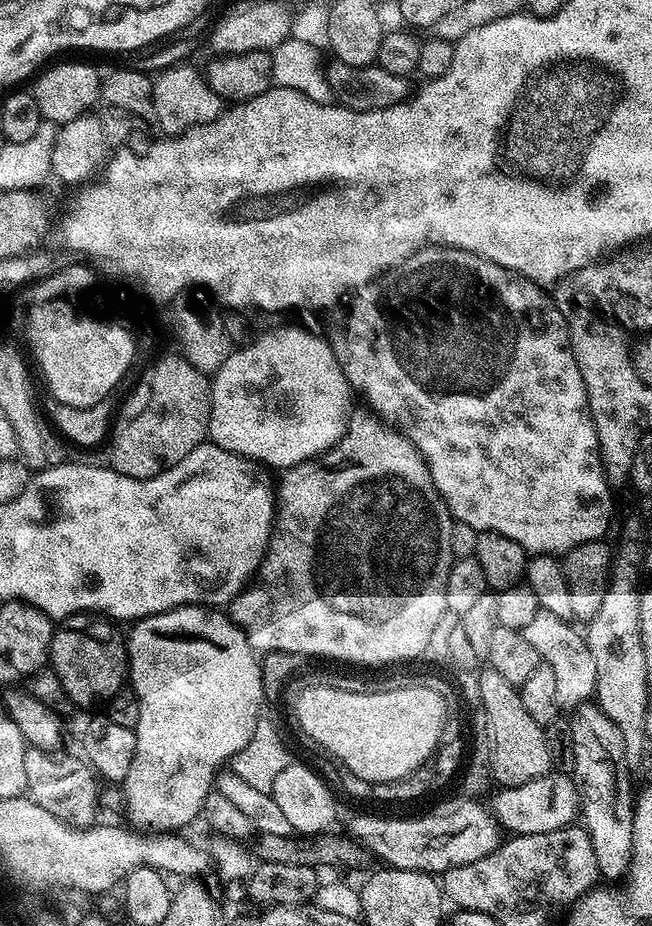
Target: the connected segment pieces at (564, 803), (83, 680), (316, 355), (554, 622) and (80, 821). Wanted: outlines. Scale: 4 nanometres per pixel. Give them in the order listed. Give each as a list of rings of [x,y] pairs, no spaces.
[[[568,774],[534,778],[534,782],[526,782],[517,788],[500,788],[497,793],[490,803],[491,811],[501,829],[509,828],[509,833],[518,836],[546,834],[550,830],[569,827],[580,811],[580,792],[576,789],[576,780]]]
[[[77,614],[59,621],[58,627],[53,631],[50,668],[62,682],[66,694],[70,694],[70,698],[76,703],[77,709],[92,708],[96,703],[100,706],[107,705],[108,699],[125,687],[126,636],[123,631],[116,633],[115,627],[117,625],[103,615],[92,617],[88,614]]]
[[[276,328],[273,332],[268,332],[265,336],[257,338],[253,344],[248,344],[245,348],[229,351],[226,362],[222,362],[222,366],[211,377],[212,385],[212,409],[210,410],[210,440],[211,443],[217,444],[222,450],[227,452],[237,452],[240,456],[246,456],[253,462],[259,462],[261,465],[273,464],[279,470],[287,470],[293,468],[295,464],[301,464],[304,460],[310,460],[313,456],[321,456],[323,452],[327,452],[329,448],[333,448],[341,438],[344,437],[348,427],[348,413],[350,411],[350,403],[348,404],[348,392],[350,393],[350,385],[343,373],[342,366],[335,357],[331,343],[327,339],[316,340],[316,336],[312,332],[307,332],[304,328]]]
[[[541,610],[522,631],[529,642],[534,642],[541,661],[549,664],[558,678],[558,698],[564,710],[575,710],[585,703],[596,691],[596,671],[594,658],[588,649],[587,639],[580,636],[568,625],[567,619]]]
[[[29,747],[26,754],[27,795],[42,810],[50,810],[54,818],[66,822],[72,828],[91,828],[97,823],[98,777],[79,755],[71,756],[65,750],[48,751]]]

